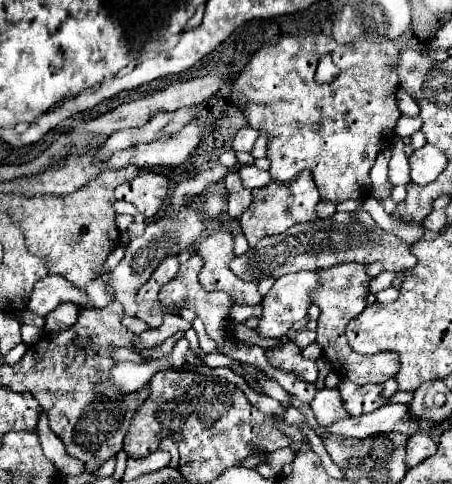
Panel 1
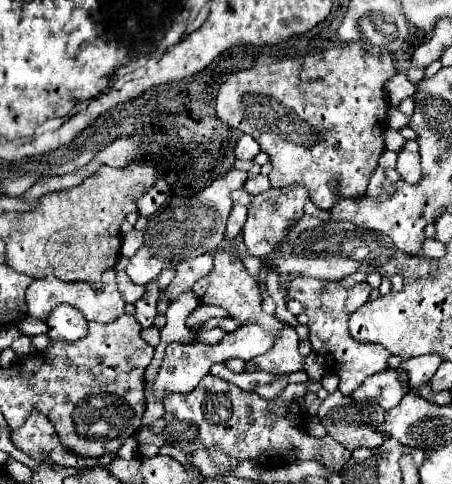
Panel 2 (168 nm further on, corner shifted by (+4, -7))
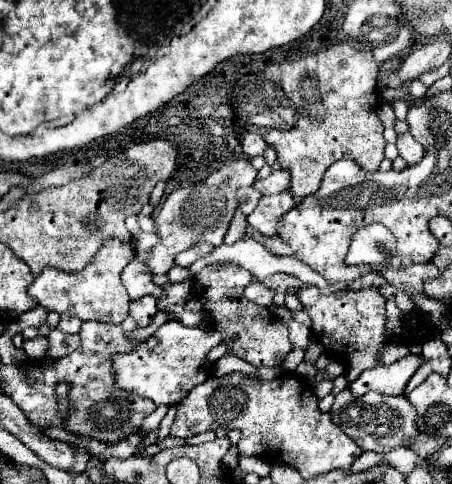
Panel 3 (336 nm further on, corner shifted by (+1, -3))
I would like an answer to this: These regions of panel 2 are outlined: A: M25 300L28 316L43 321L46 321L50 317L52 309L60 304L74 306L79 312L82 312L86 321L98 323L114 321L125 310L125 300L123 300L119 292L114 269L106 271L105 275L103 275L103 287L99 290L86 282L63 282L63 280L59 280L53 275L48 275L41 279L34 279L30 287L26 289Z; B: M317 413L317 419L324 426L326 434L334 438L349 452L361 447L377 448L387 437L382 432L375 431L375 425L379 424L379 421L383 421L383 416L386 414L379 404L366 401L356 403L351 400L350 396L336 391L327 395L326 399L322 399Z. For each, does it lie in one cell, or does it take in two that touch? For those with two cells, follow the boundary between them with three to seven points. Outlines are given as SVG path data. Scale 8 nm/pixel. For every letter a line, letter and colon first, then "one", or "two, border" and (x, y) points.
A: one
B: one

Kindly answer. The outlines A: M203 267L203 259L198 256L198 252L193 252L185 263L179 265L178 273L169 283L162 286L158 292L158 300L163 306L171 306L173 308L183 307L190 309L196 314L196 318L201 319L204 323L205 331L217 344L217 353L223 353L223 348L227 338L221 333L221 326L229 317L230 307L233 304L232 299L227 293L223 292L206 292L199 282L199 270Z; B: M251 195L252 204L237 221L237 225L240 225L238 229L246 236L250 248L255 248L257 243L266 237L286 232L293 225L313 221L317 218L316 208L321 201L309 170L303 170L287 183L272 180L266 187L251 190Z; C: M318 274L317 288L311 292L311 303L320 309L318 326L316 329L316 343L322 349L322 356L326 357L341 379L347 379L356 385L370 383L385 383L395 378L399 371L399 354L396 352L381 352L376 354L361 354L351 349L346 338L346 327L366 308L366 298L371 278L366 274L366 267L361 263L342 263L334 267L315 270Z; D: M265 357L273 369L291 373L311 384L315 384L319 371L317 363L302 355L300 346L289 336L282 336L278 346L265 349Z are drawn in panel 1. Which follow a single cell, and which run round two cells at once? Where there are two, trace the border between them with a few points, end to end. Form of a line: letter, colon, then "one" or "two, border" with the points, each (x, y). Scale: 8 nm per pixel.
A: one
B: one
C: one
D: one

